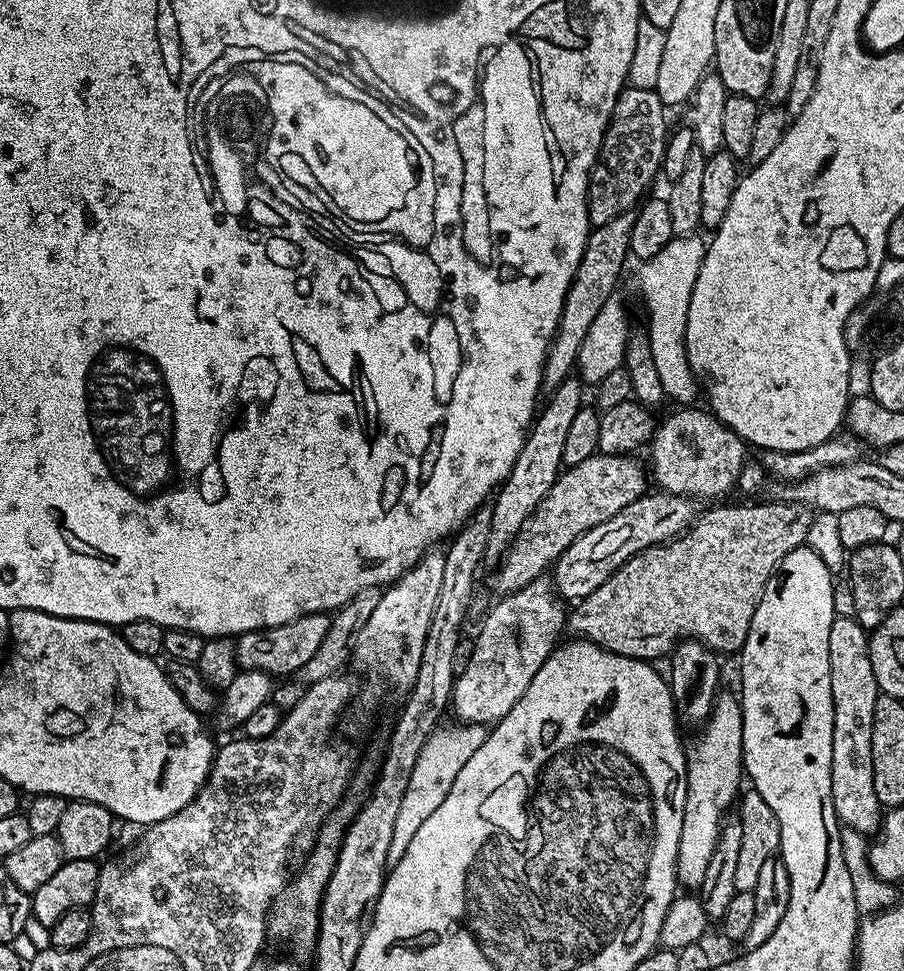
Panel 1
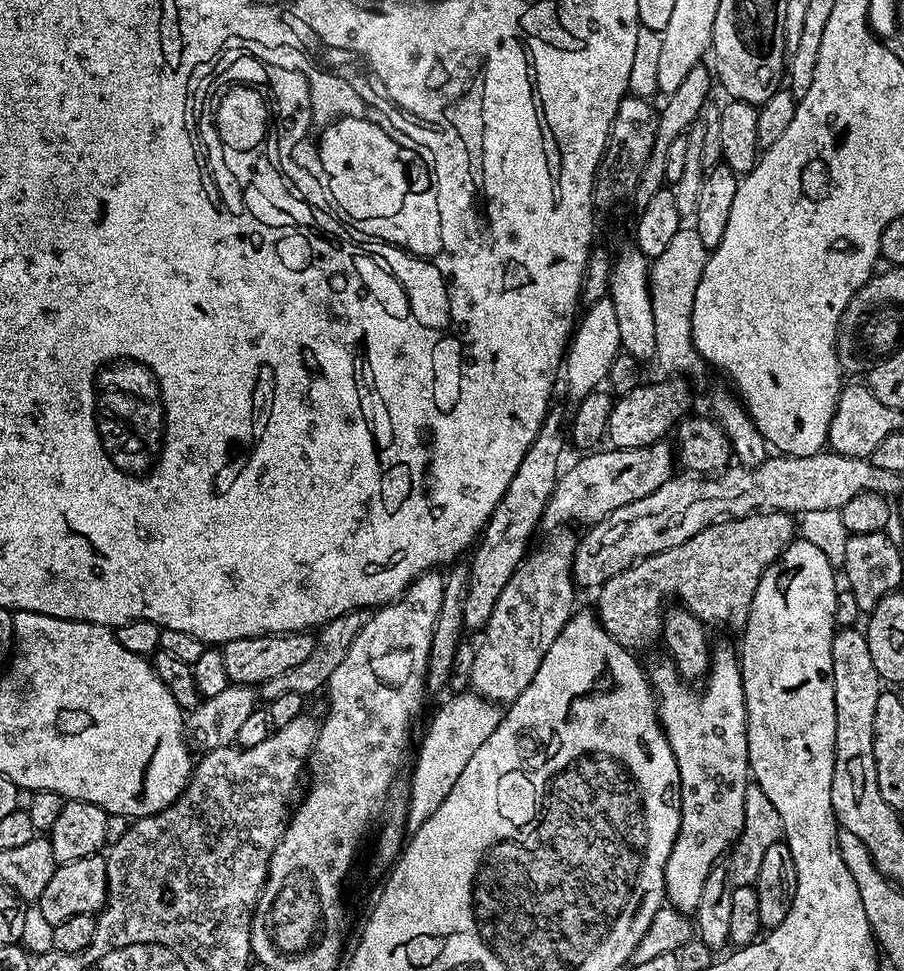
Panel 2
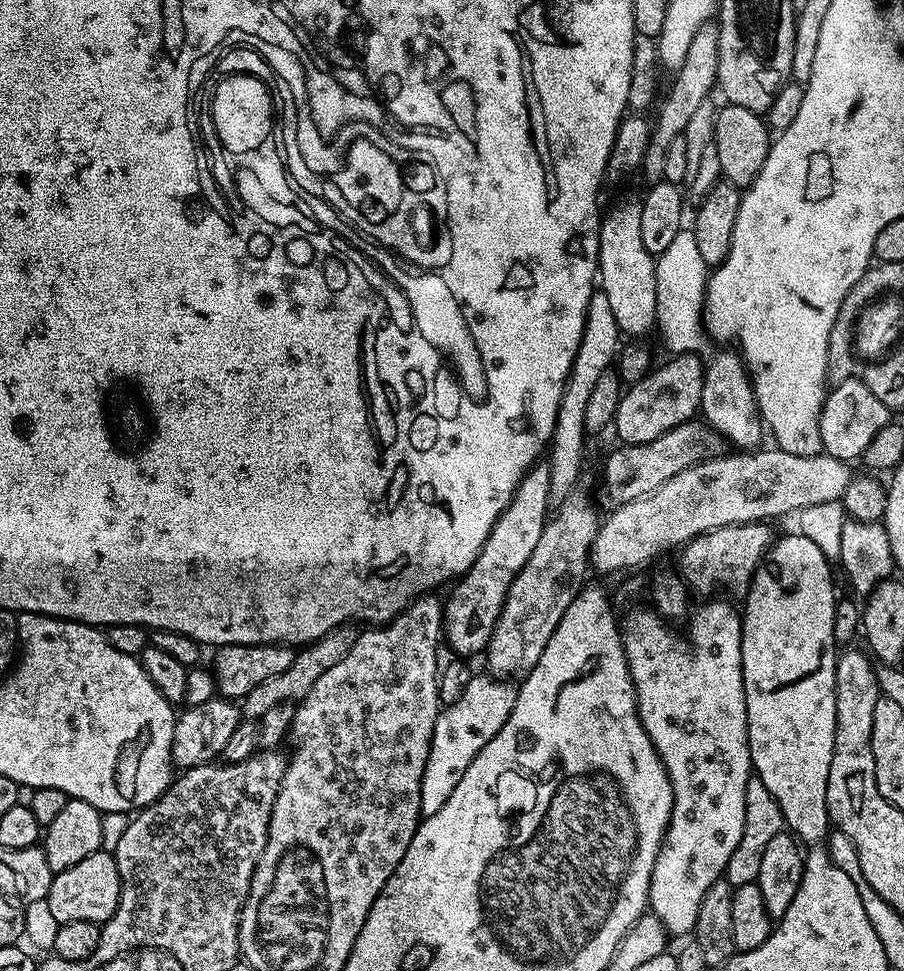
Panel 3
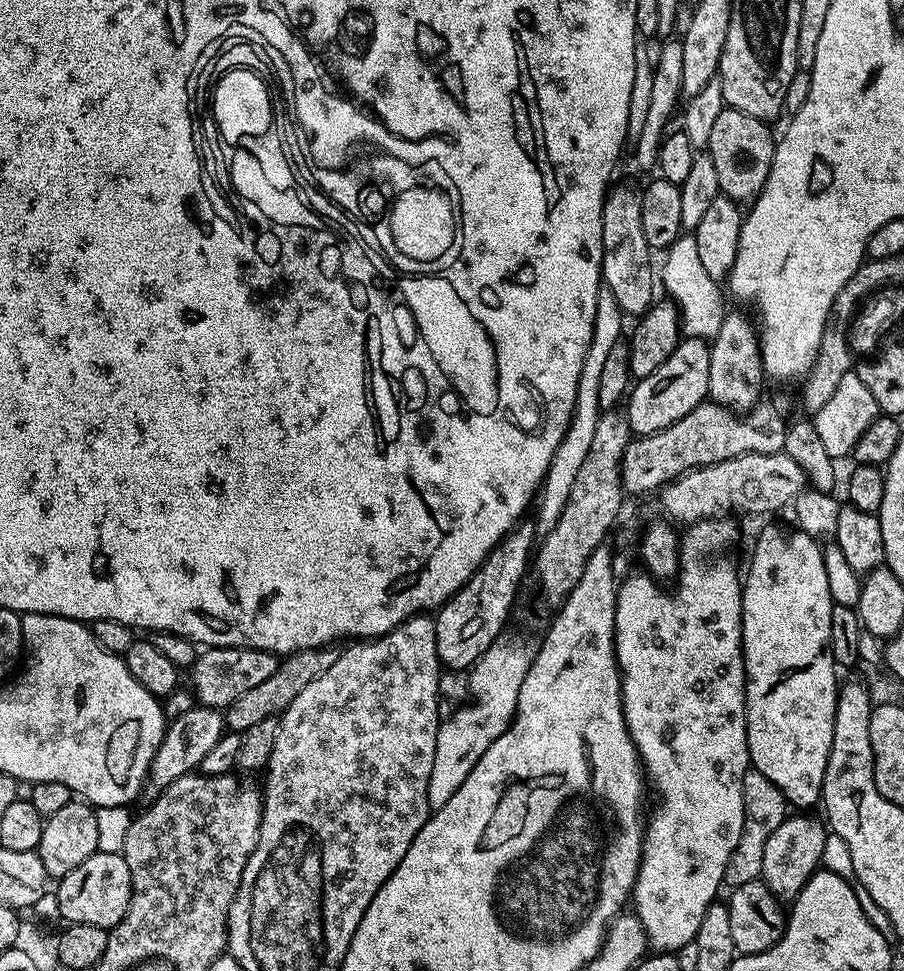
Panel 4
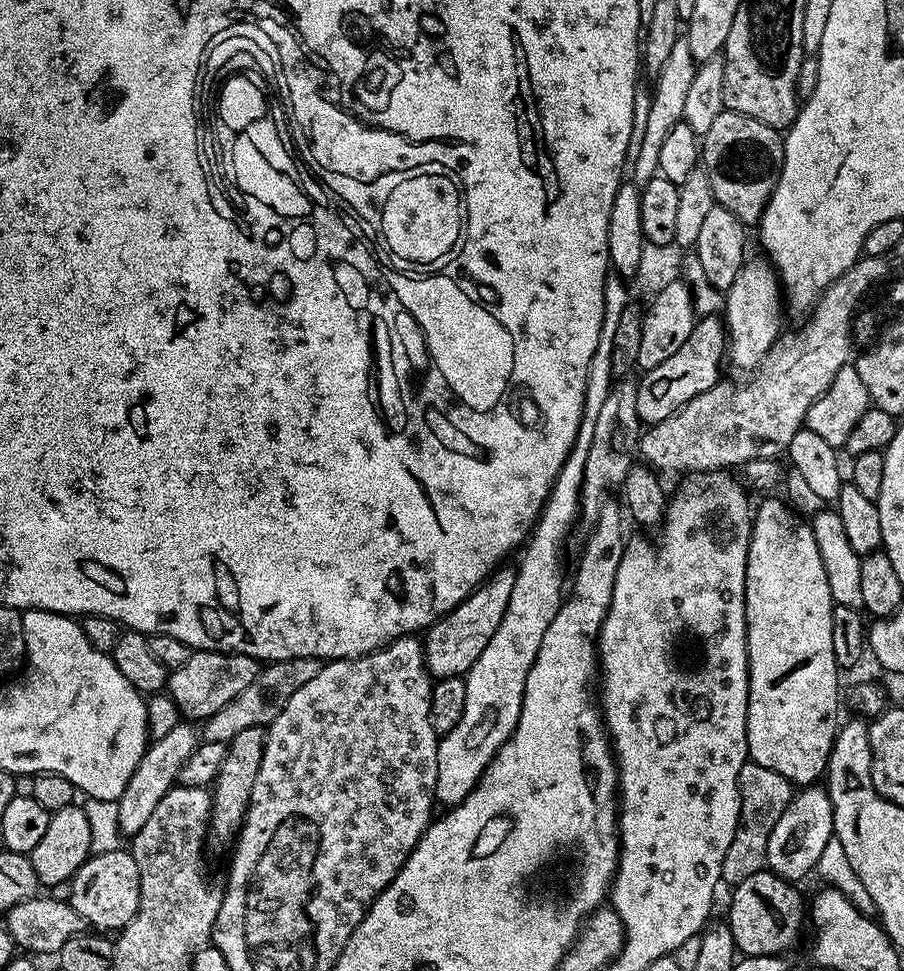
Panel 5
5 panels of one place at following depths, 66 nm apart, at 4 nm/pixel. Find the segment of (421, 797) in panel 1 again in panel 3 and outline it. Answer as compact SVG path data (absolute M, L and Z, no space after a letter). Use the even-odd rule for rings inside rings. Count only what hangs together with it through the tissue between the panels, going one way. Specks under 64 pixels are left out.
M473 675L458 702L447 705L436 718L430 758L426 758L426 770L422 774L421 817L438 814L438 810L446 806L446 798L454 794L454 786L458 786L462 774L466 774L466 766L470 766L482 746L486 746L486 742L490 742L490 738L502 730L510 718L510 710L514 710L517 685L504 678L483 675Z

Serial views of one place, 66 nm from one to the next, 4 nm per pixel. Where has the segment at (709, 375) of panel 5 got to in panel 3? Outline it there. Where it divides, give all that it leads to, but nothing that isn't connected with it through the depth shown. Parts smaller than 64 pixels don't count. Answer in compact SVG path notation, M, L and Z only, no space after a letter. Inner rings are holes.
M676 354L664 365L653 367L648 376L631 385L618 402L614 432L624 444L645 444L662 438L666 430L687 424L700 411L705 361L696 354Z

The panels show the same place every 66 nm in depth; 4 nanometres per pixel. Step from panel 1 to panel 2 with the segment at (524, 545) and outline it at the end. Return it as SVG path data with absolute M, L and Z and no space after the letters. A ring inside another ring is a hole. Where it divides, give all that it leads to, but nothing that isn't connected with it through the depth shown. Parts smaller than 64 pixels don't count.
M661 442L642 446L641 448L613 448L592 450L581 458L577 464L563 469L557 479L550 502L544 511L543 527L559 530L565 526L575 525L575 520L583 526L591 526L607 518L611 512L654 494L674 475L674 448L671 443Z

